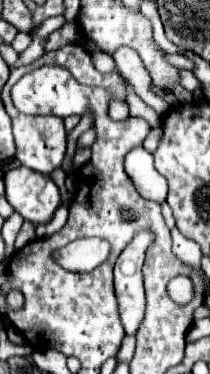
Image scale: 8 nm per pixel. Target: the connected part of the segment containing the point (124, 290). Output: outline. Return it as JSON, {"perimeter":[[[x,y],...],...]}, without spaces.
{"perimeter":[[[132,241],[114,265],[114,289],[120,305],[120,317],[126,333],[136,333],[140,321],[144,319],[146,299],[142,285],[142,263],[144,263],[144,247],[150,243]]]}

